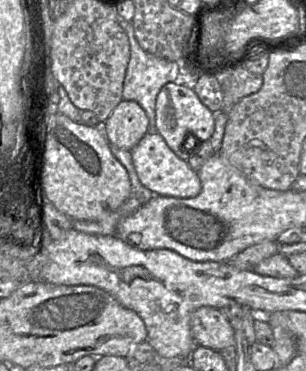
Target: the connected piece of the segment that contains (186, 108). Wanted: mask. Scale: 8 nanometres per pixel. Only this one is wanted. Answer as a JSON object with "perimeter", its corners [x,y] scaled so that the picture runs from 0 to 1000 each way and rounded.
{"perimeter":[[[552,221],[526,237],[510,264],[507,313],[513,358],[575,420],[605,434],[618,431],[637,394],[690,372],[703,348],[703,307],[660,280],[627,226],[598,221]]]}

